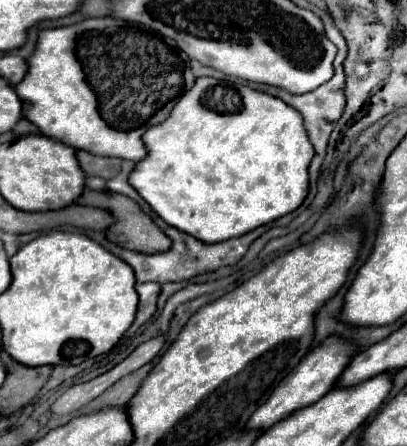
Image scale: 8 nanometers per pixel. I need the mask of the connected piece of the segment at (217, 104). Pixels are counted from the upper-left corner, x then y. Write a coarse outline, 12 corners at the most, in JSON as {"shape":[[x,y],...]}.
{"shape":[[196,78],[130,186],[222,242],[294,212],[300,114]]}

